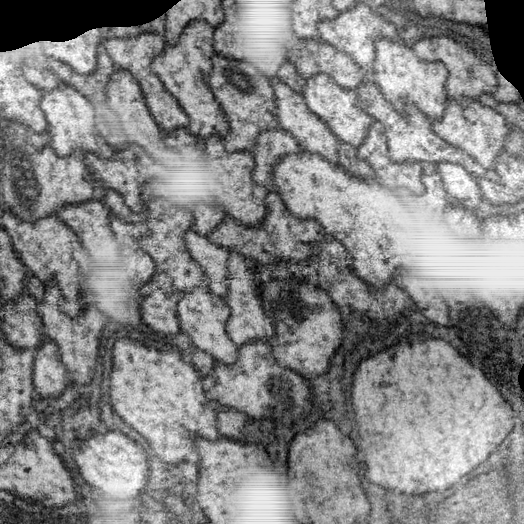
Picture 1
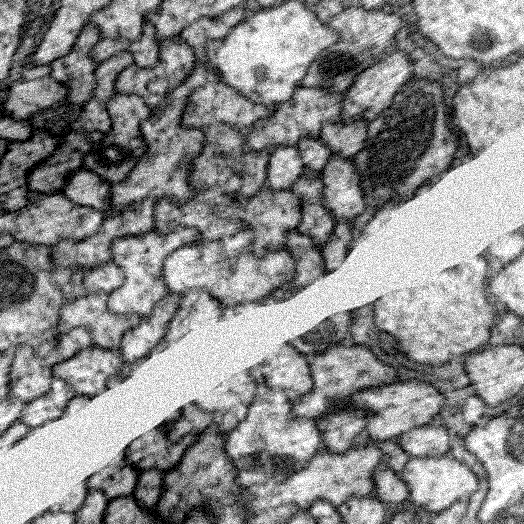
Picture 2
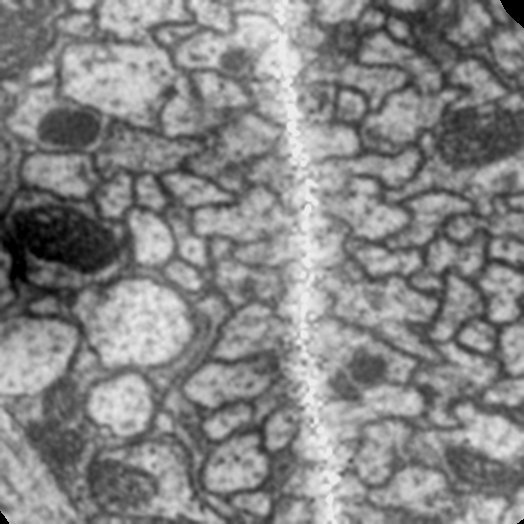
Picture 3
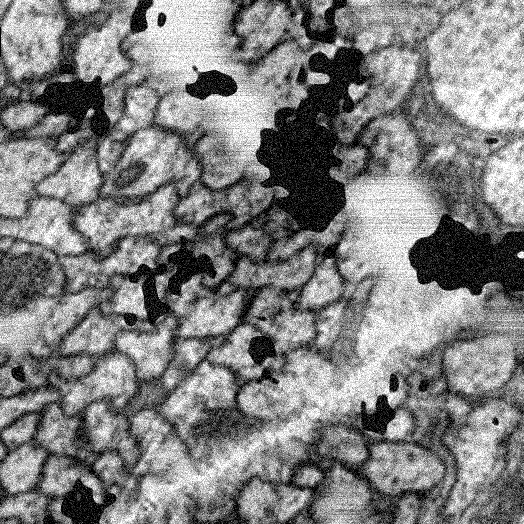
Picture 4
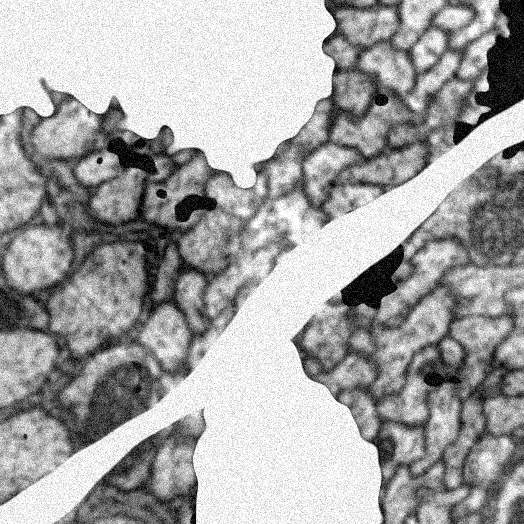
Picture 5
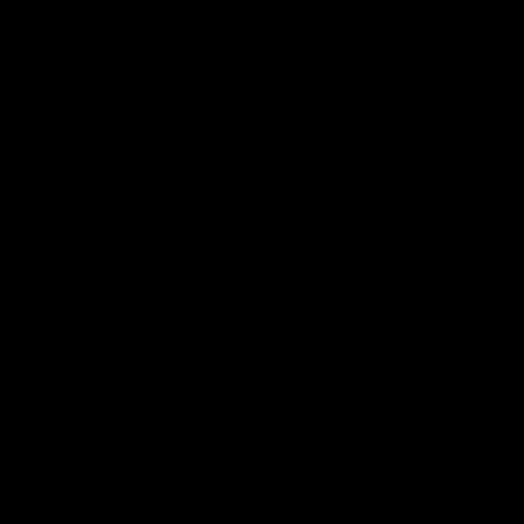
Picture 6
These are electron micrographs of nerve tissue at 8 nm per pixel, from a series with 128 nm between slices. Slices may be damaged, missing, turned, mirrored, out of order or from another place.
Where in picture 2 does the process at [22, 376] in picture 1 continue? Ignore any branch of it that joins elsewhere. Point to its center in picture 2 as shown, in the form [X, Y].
[436, 483]

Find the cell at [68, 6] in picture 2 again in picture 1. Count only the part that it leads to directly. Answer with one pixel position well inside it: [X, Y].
[354, 32]

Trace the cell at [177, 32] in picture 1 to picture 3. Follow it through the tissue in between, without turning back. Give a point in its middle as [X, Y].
[405, 116]

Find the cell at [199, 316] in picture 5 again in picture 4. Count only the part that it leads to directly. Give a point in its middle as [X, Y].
[326, 287]

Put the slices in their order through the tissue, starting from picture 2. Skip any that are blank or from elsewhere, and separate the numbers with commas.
2, 3, 5, 4, 1

